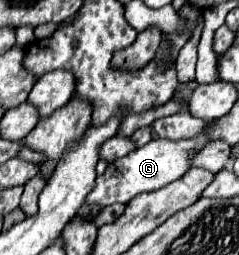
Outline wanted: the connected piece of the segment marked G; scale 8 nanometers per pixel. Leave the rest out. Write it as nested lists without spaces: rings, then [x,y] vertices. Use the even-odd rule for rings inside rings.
[[[207,130],[201,132],[199,138],[193,140],[179,140],[179,142],[171,142],[171,140],[151,140],[149,144],[145,144],[143,148],[137,148],[133,152],[129,152],[123,158],[113,160],[107,170],[97,176],[97,184],[95,188],[87,194],[85,204],[87,206],[109,206],[109,204],[129,204],[135,196],[143,194],[143,192],[153,192],[159,190],[163,186],[167,186],[169,182],[181,178],[185,174],[185,170],[189,170],[189,156],[201,148],[207,142]]]

